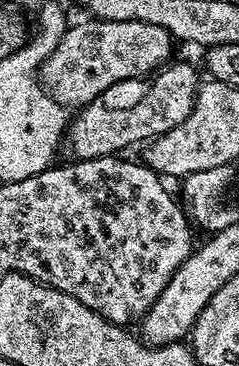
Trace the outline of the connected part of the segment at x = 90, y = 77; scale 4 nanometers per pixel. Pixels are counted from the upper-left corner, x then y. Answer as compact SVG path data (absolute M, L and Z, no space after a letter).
M98 20L73 23L54 54L40 67L40 83L57 102L83 106L123 80L139 80L169 63L174 38L168 29L141 20Z

